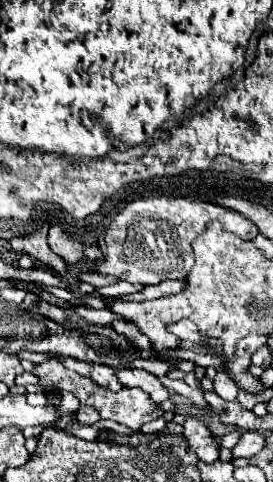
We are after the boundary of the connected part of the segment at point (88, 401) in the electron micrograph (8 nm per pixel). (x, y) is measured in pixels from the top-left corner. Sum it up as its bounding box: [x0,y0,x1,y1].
[33,362,163,432]

